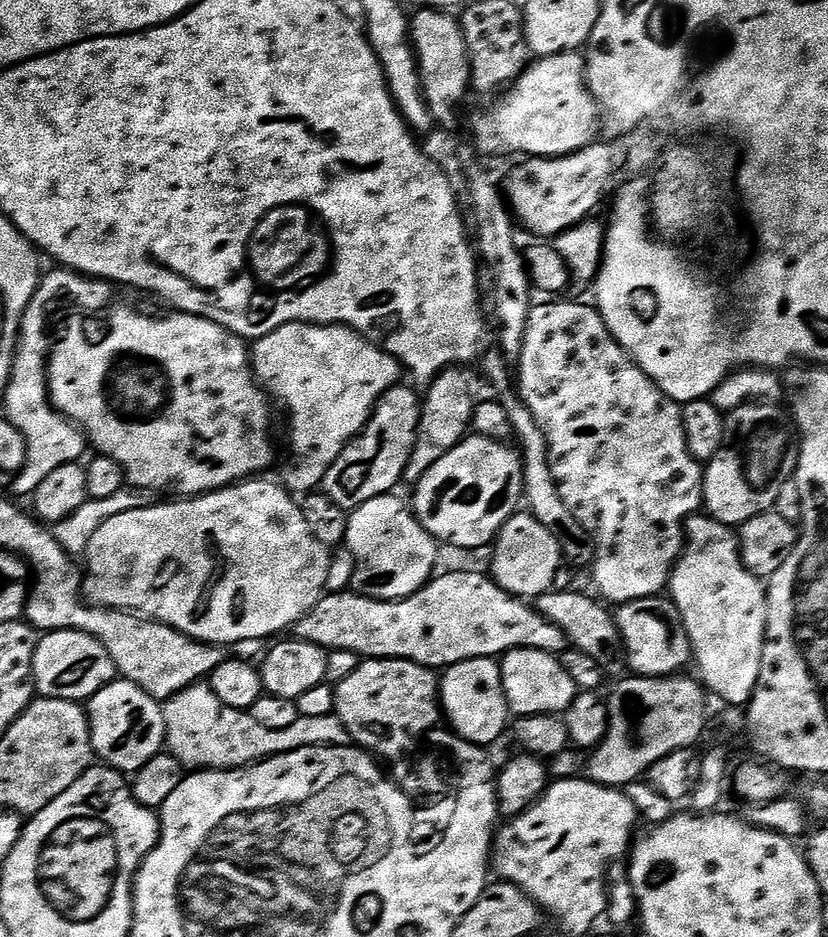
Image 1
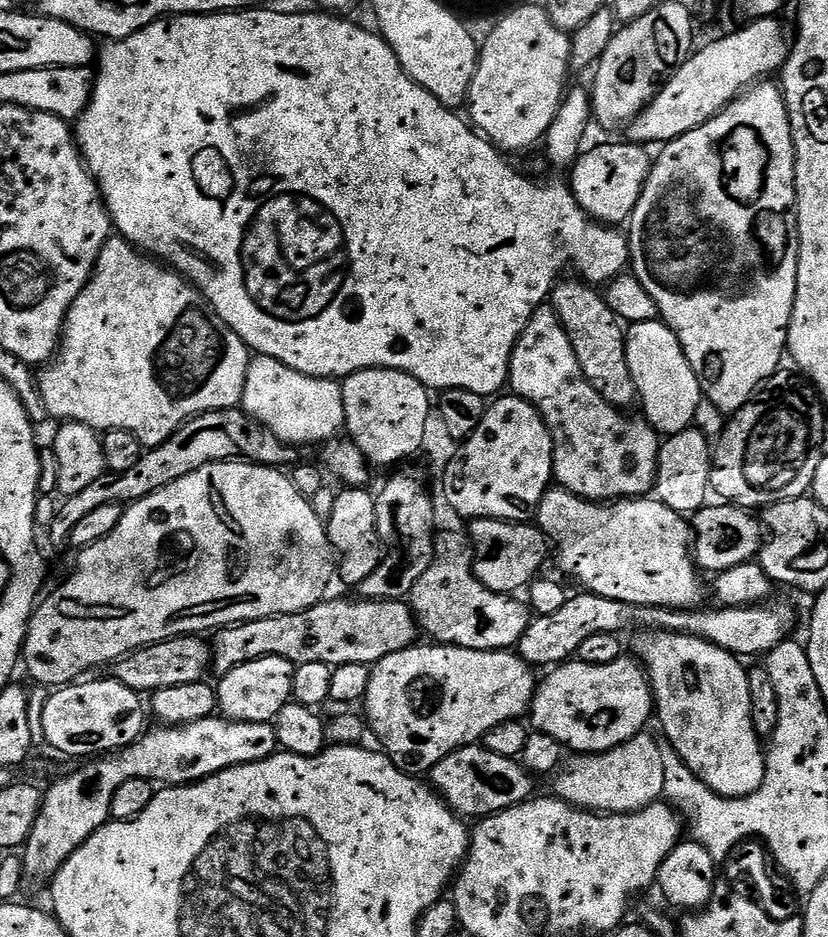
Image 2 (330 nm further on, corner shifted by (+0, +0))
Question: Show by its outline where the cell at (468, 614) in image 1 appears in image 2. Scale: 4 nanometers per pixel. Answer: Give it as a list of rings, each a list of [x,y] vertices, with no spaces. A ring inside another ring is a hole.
[[[325,598],[313,608],[307,608],[285,616],[271,616],[261,620],[251,620],[245,624],[225,626],[211,637],[212,668],[223,674],[242,666],[246,662],[254,662],[258,658],[277,656],[286,658],[292,665],[306,662],[322,662],[338,665],[358,662],[359,664],[377,664],[382,658],[394,654],[398,650],[406,650],[417,643],[418,625],[412,609],[403,599],[398,600],[332,600]]]

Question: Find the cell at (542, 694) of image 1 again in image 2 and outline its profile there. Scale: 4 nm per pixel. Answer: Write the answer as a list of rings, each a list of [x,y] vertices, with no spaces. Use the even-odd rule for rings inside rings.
[[[621,658],[606,662],[606,666],[590,666],[579,662],[555,665],[548,677],[541,679],[532,699],[531,727],[537,732],[550,734],[565,749],[576,754],[599,754],[624,744],[648,728],[648,719],[654,716],[652,687],[648,685],[648,674],[635,659]]]

